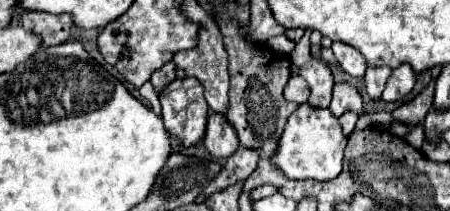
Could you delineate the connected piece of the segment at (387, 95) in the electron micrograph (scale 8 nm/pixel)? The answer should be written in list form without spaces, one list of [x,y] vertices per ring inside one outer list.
[[[399,65],[397,69],[393,69],[393,75],[387,81],[387,87],[383,91],[383,101],[387,103],[395,103],[399,99],[403,99],[415,83],[415,73],[409,65]]]

